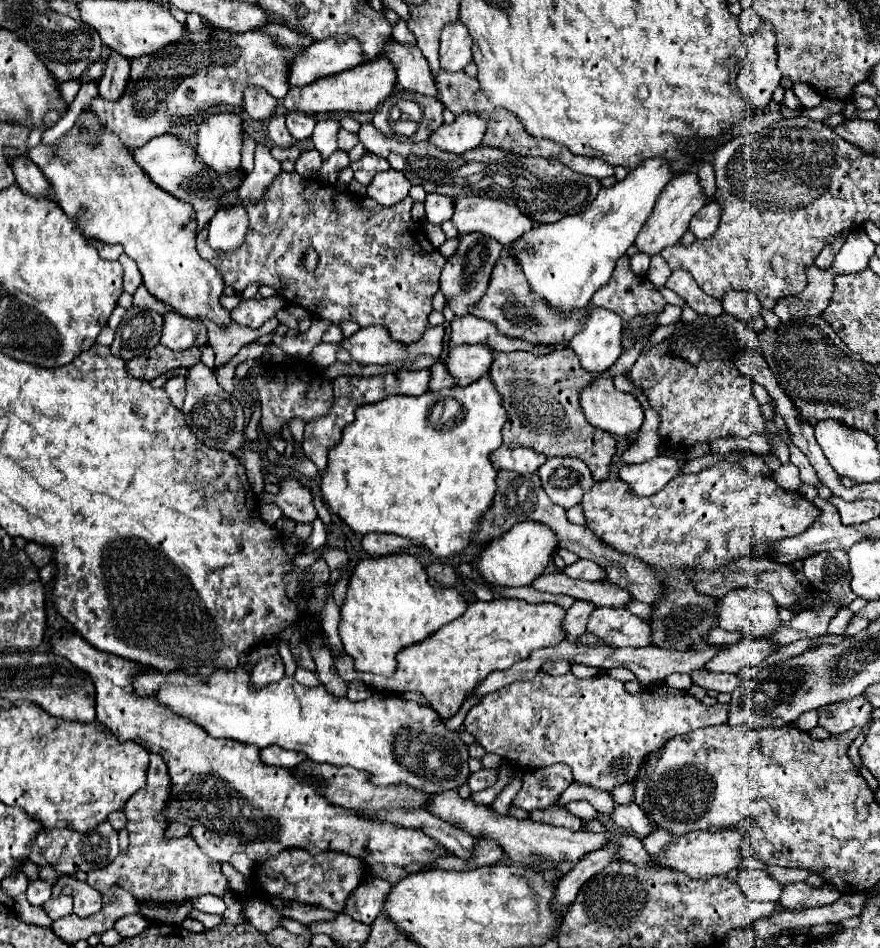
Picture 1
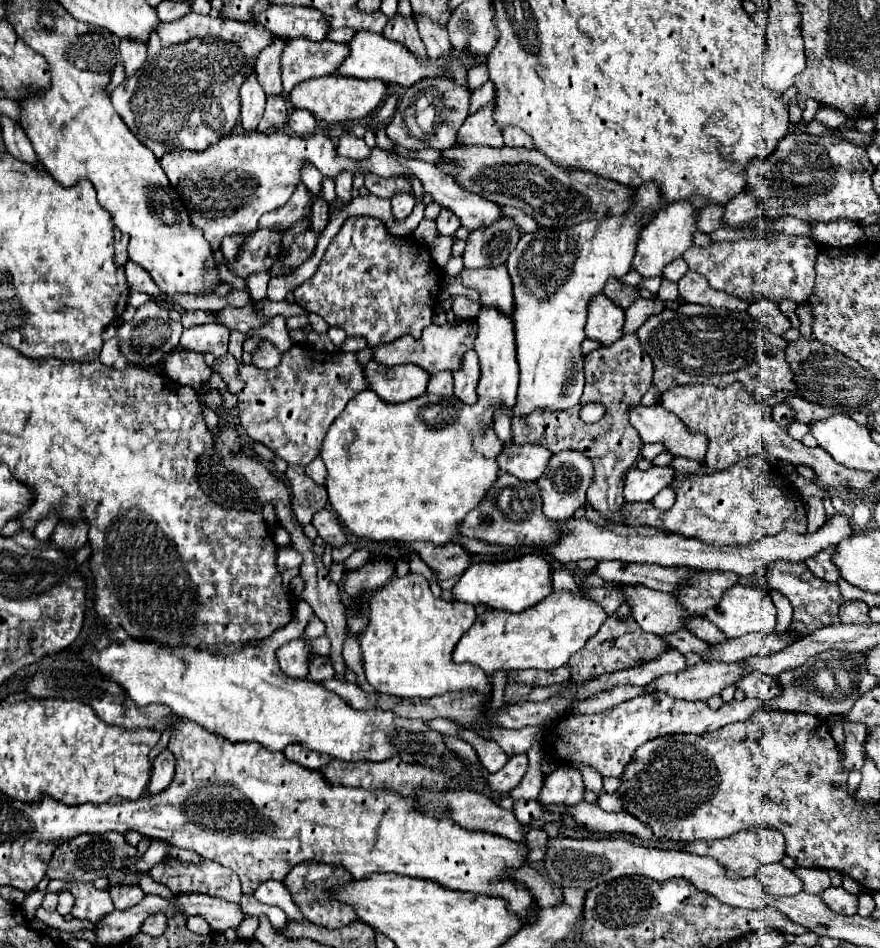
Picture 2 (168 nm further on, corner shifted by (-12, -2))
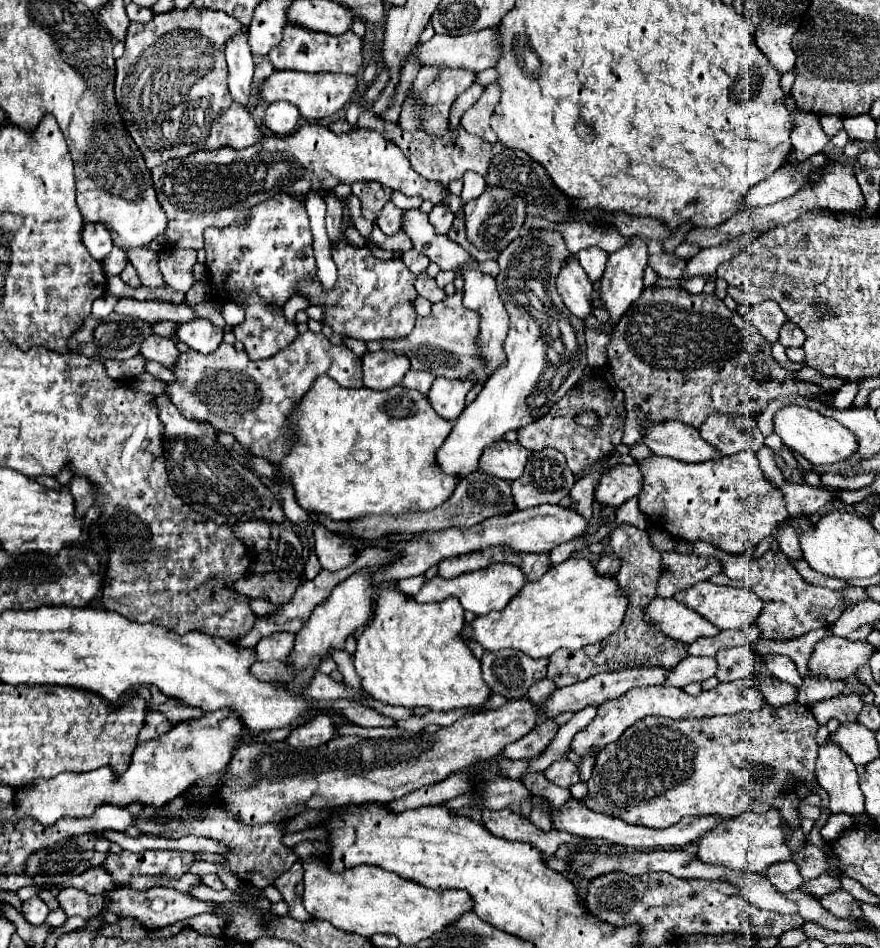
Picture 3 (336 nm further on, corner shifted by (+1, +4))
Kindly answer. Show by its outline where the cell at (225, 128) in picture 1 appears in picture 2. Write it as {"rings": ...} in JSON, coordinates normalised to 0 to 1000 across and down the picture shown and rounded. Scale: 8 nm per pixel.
{"rings":[[[291,78],[282,80],[282,84],[275,89],[273,105],[275,105],[273,133],[277,139],[291,139],[291,133],[300,120],[300,110],[302,110],[302,101],[291,84]]]}

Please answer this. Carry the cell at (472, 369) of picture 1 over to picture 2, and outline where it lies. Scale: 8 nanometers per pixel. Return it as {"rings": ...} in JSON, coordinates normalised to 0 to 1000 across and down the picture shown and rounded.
{"rings":[[[532,369],[525,378],[525,386],[516,392],[516,418],[530,426],[539,426],[541,405],[545,399],[545,380],[539,369]]]}

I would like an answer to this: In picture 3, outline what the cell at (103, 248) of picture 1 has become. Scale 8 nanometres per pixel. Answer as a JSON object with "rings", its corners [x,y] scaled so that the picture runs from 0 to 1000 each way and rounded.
{"rings":[[[97,236],[94,238],[92,255],[99,259],[101,268],[108,274],[117,274],[128,262],[126,247],[122,247],[122,241],[119,238],[108,238],[108,236]]]}

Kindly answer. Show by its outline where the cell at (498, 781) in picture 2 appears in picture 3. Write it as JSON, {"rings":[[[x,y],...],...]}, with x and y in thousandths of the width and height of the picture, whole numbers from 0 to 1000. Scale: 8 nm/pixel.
{"rings":[[[622,759],[613,766],[608,766],[599,776],[583,783],[572,791],[574,800],[578,802],[603,802],[613,795],[617,795],[624,787],[624,783],[631,778],[635,764],[631,759]]]}

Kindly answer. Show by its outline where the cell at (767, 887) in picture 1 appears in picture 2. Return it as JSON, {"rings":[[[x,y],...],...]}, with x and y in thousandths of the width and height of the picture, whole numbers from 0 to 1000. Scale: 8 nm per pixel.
{"rings":[[[870,911],[864,916],[861,926],[868,939],[877,945],[905,945],[911,941],[909,926],[902,924],[900,918],[893,918],[889,911]]]}

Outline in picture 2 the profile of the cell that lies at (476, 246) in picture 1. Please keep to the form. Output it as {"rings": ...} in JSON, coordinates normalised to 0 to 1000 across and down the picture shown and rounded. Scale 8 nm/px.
{"rings":[[[582,230],[559,236],[559,241],[545,241],[534,245],[527,264],[527,283],[568,281],[577,274],[577,268],[586,262],[591,243]]]}

